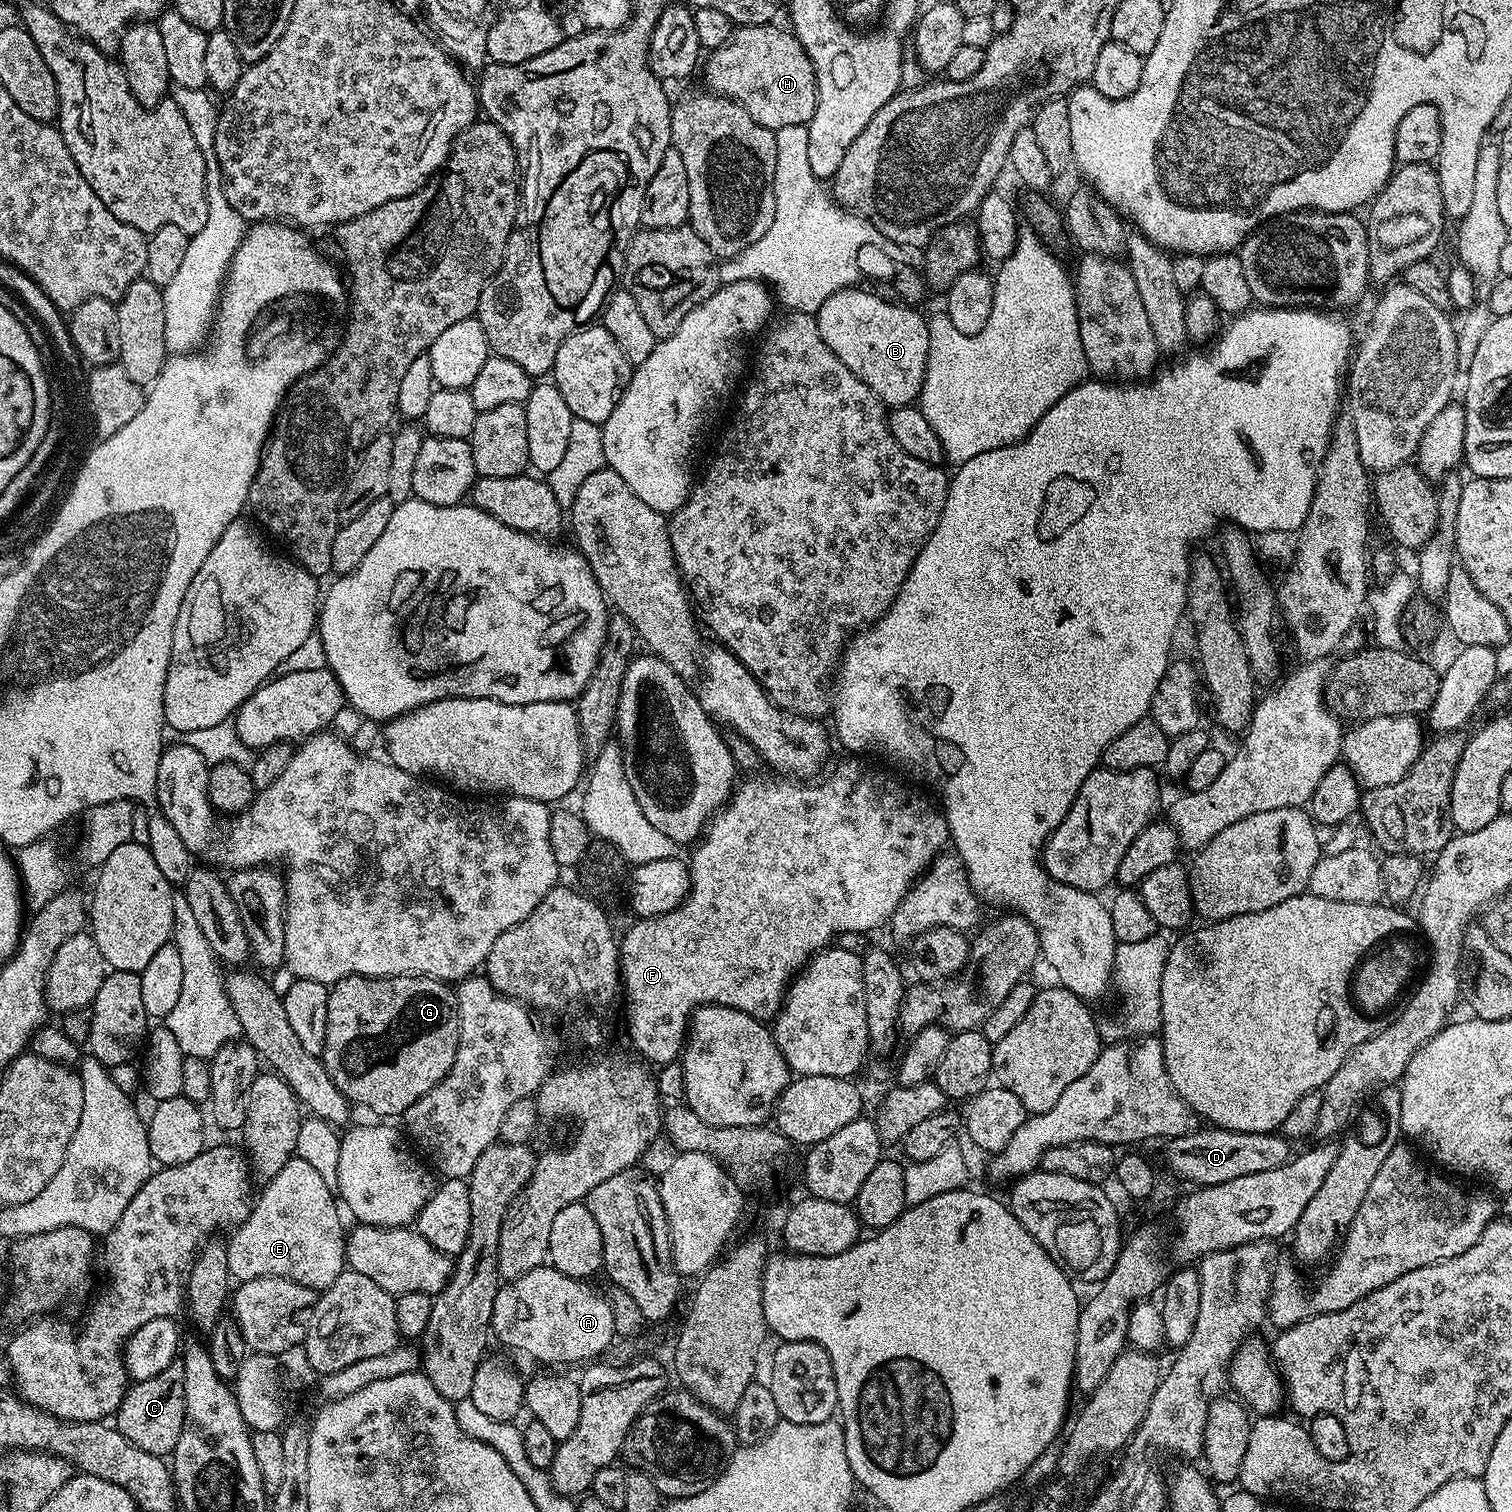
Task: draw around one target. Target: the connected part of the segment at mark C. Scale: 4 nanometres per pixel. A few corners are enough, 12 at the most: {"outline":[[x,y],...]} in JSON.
{"outline":[[184,1366],[135,1381],[114,1426],[171,1457],[184,1425]]}

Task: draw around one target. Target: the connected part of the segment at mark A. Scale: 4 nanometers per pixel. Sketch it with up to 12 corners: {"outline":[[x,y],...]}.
{"outline":[[541,1266],[494,1298],[491,1331],[552,1366],[617,1339],[603,1291]]}

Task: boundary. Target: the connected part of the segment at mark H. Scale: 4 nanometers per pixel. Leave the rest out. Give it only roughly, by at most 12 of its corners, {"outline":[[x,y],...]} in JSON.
{"outline":[[737,27],[704,76],[762,126],[807,124],[816,75],[796,33]]}

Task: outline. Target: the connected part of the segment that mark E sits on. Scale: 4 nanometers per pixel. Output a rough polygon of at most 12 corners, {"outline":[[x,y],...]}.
{"outline":[[299,1158],[227,1237],[229,1277],[329,1288],[346,1270],[334,1189]]}

